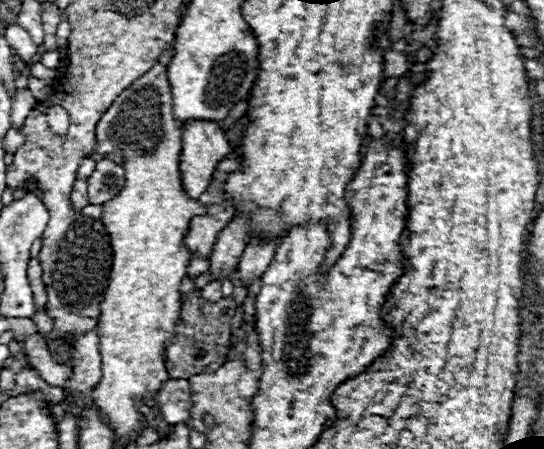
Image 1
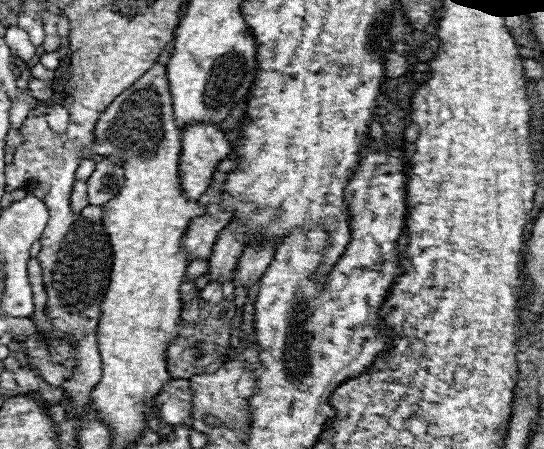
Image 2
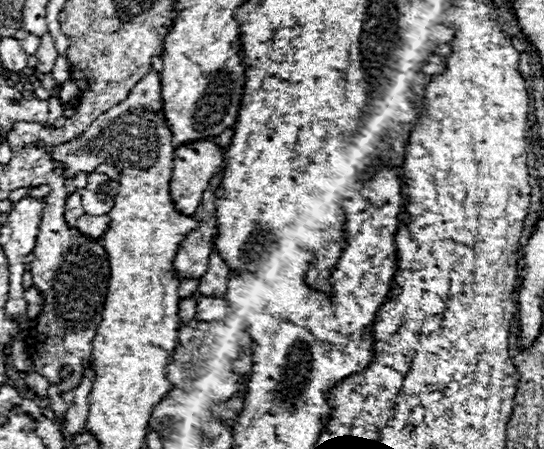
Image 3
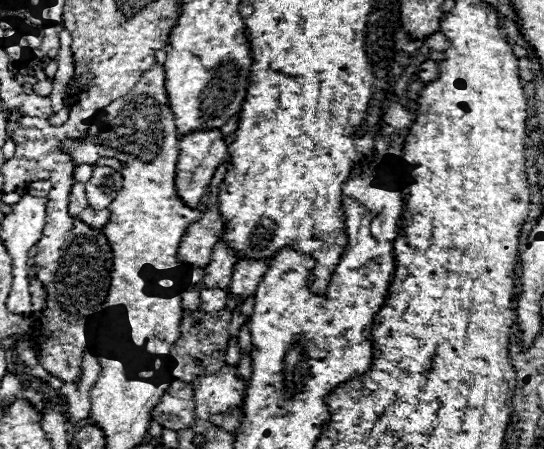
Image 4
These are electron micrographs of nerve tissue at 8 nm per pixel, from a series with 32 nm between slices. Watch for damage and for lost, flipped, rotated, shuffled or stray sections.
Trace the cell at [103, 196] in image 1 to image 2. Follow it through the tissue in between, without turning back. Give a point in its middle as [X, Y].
[106, 183]

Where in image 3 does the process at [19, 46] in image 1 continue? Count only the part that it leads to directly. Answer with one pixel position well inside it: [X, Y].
[14, 58]

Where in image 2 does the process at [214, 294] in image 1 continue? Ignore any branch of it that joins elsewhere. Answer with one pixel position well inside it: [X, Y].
[213, 293]

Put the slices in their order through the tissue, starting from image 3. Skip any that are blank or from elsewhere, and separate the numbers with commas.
3, 4, 2, 1

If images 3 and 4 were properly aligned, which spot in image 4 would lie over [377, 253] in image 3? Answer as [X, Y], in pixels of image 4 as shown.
[374, 259]

